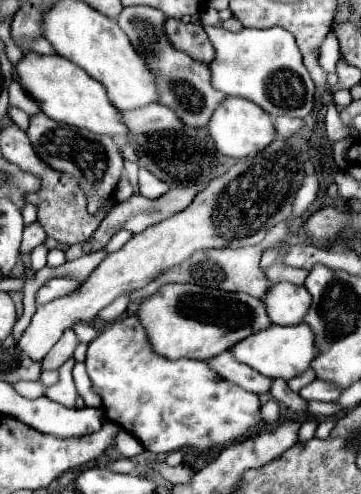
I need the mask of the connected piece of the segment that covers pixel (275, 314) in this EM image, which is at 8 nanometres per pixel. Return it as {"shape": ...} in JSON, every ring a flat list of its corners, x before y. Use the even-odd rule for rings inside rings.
{"shape":[[293,283,271,285,267,297,267,315,275,325,299,325,311,307,311,295,305,287]]}

